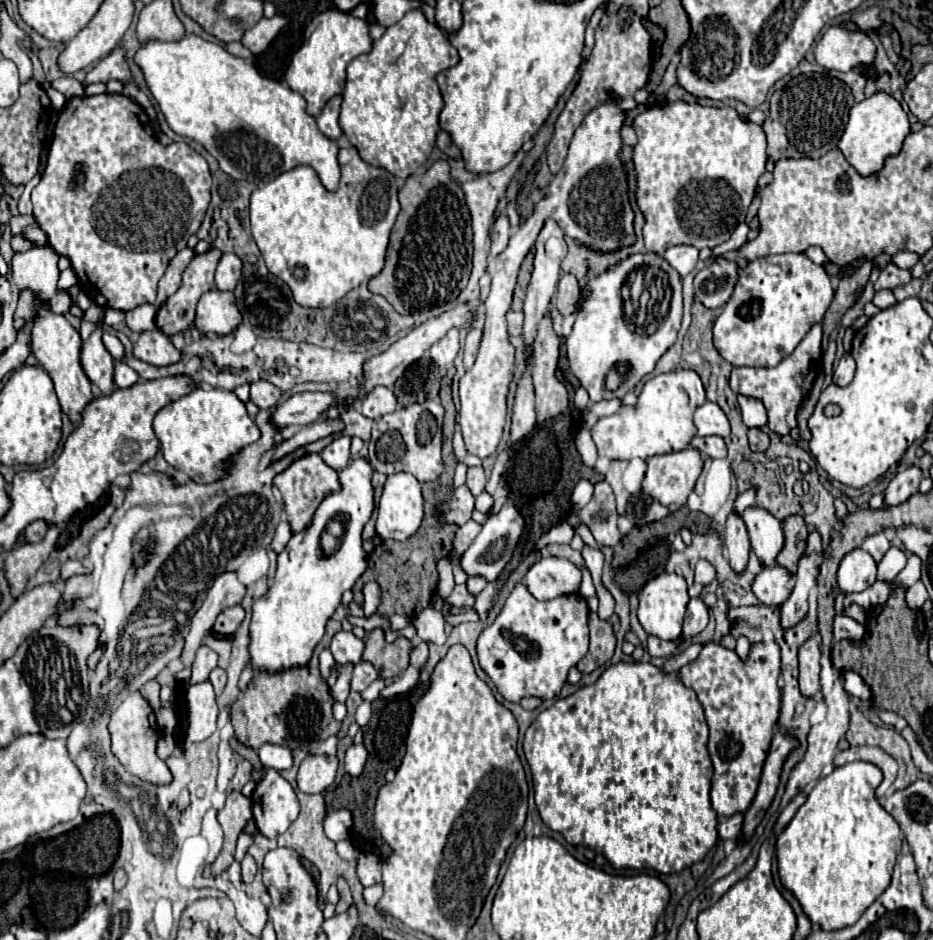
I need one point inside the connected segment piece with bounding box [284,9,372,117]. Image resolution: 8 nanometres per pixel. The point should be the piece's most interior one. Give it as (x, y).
(318, 70)

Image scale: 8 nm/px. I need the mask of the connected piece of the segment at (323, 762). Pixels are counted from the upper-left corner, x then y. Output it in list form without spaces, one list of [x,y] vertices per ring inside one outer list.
[[[308,755],[298,769],[298,789],[302,793],[322,793],[334,783],[336,769],[336,755]]]

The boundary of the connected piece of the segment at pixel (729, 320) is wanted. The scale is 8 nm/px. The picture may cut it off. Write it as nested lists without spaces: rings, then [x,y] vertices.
[[[804,253],[766,255],[750,261],[740,271],[734,293],[714,323],[714,347],[734,367],[776,367],[814,323],[822,323],[832,297],[830,277]]]

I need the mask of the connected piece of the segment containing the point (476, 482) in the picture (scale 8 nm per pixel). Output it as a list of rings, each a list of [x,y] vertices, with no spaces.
[[[472,467],[468,469],[468,477],[466,477],[466,487],[472,491],[474,497],[478,497],[484,491],[486,485],[486,475],[482,467]]]

